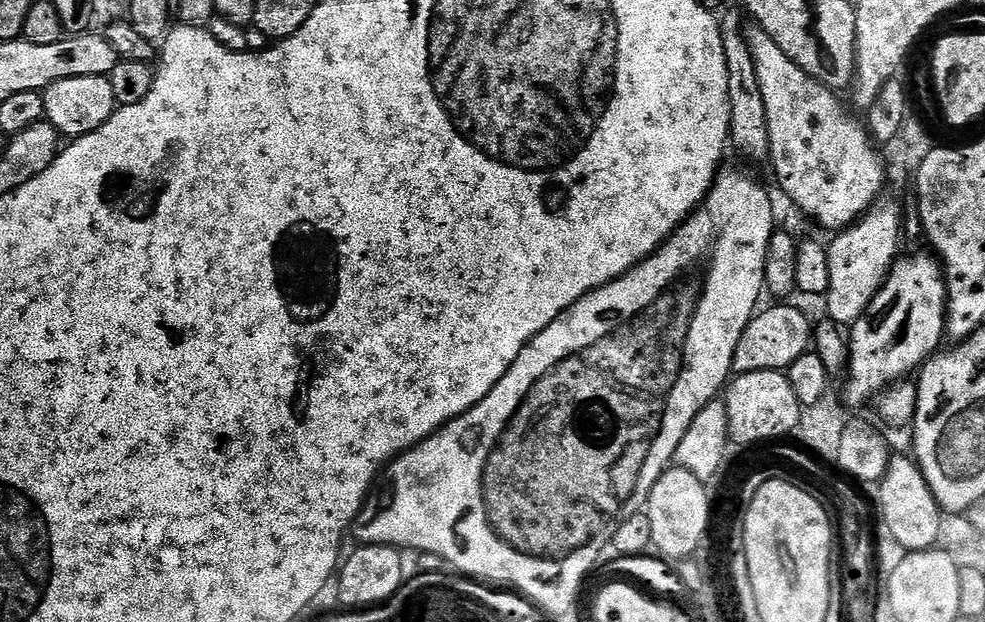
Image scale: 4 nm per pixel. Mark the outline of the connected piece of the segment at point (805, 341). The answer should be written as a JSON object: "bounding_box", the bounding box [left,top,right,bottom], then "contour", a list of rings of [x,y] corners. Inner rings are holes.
{"bounding_box":[733,302,813,373],"contour":[[[788,302],[777,304],[780,304],[777,308],[768,308],[765,312],[760,310],[753,315],[734,350],[733,373],[787,370],[796,359],[809,351],[813,343],[813,321],[808,321],[802,309],[791,308]]]}

